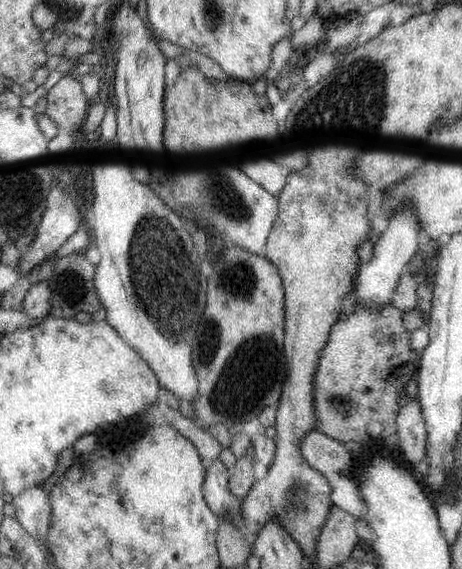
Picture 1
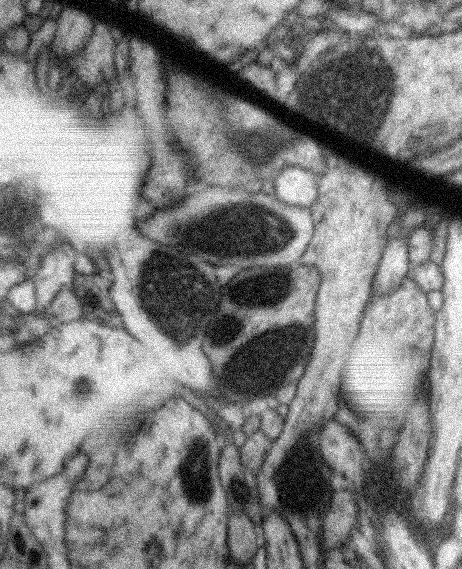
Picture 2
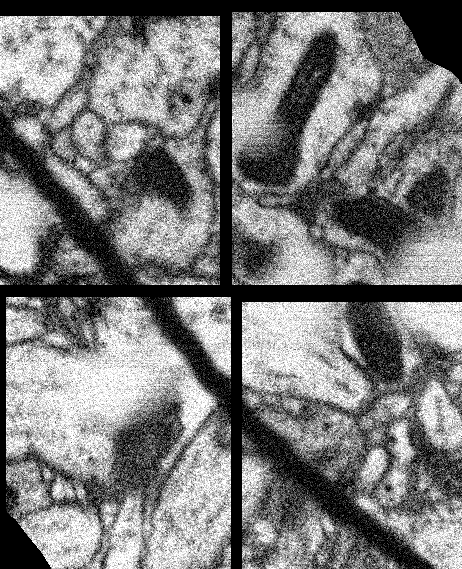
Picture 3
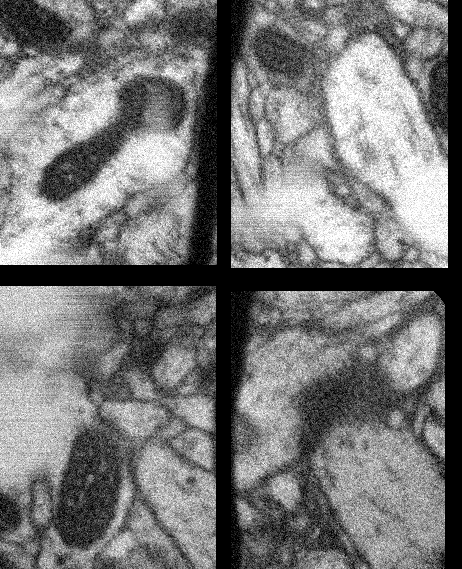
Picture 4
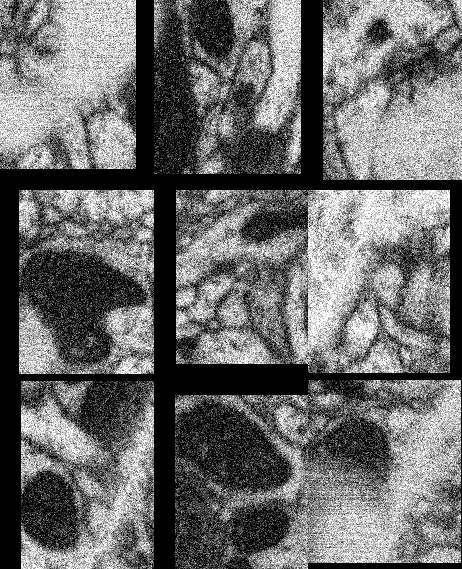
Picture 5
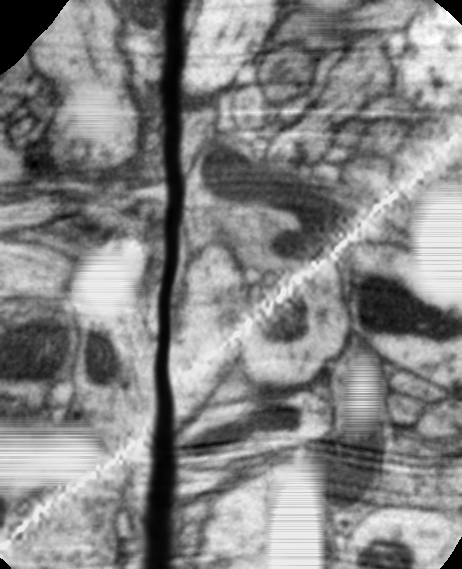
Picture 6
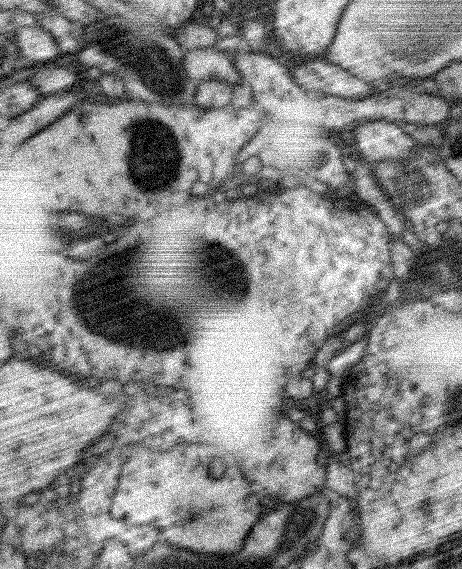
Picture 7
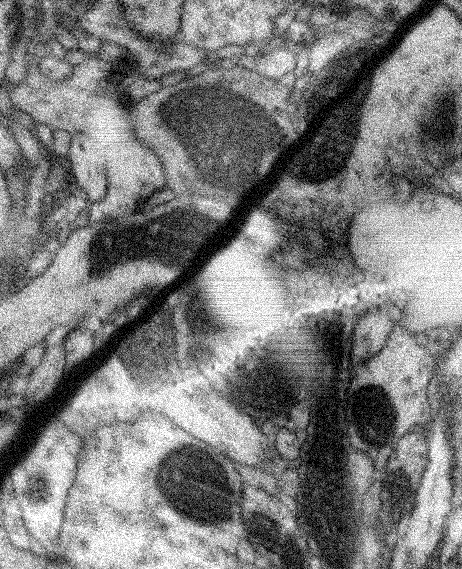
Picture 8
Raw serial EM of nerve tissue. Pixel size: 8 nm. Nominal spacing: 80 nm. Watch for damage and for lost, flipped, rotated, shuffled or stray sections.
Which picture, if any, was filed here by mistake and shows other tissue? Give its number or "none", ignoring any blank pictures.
7

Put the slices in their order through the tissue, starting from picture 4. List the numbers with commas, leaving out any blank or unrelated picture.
4, 3, 6, 1, 2, 5, 8

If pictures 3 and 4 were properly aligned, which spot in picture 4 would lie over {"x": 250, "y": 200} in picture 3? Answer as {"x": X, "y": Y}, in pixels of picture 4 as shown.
{"x": 187, "y": 65}

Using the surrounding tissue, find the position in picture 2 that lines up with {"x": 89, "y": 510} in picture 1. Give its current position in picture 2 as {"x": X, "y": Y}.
{"x": 103, "y": 501}

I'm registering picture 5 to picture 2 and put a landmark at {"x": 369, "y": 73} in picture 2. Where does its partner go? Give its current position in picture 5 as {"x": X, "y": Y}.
{"x": 364, "y": 440}

